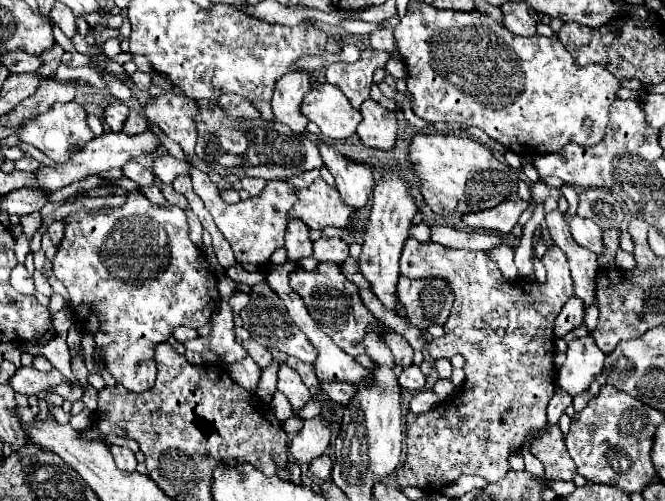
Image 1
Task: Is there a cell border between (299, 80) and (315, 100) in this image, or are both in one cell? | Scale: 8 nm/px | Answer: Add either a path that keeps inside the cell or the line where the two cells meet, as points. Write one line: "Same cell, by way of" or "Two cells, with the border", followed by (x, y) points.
Two cells, with the border (309, 122), (306, 119), (306, 117), (304, 117), (304, 115), (300, 113), (300, 107), (302, 101), (304, 100), (304, 97), (311, 91), (312, 81)

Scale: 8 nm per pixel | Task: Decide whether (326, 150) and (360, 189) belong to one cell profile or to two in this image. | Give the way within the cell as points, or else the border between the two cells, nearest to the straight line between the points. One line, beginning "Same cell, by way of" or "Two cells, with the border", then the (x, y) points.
Same cell, by way of (358, 187)

